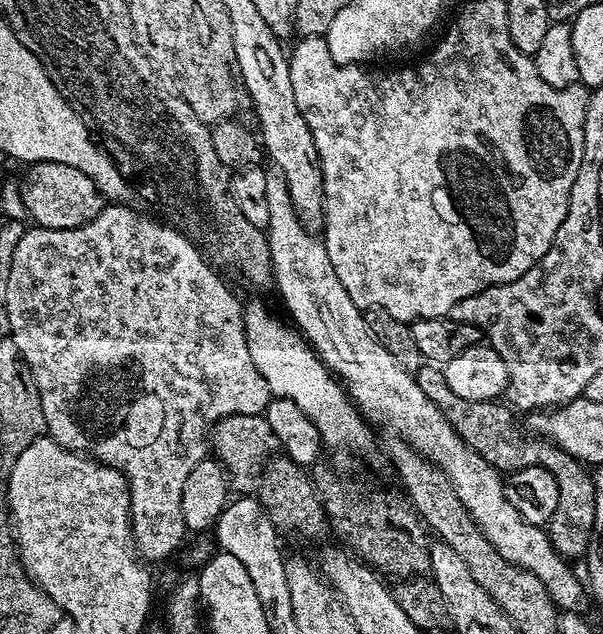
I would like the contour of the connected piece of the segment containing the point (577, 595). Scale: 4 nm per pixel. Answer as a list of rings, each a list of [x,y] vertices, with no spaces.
[[[271,169],[267,171],[267,192],[269,193],[269,225],[265,229],[265,234],[267,236],[267,244],[271,250],[271,273],[273,276],[273,287],[274,290],[279,290],[279,295],[283,298],[283,303],[287,306],[287,311],[291,314],[290,322],[294,324],[296,328],[301,332],[304,339],[307,340],[308,344],[313,348],[316,355],[323,360],[323,366],[330,369],[342,382],[345,384],[345,390],[352,403],[359,408],[360,412],[372,424],[380,423],[383,427],[388,427],[391,431],[396,431],[398,438],[404,443],[414,449],[419,455],[423,455],[434,467],[440,467],[445,473],[445,477],[453,485],[453,489],[457,493],[457,497],[461,499],[461,505],[465,505],[465,509],[471,514],[471,519],[476,525],[485,533],[485,537],[489,537],[489,541],[494,545],[494,547],[499,550],[501,557],[505,557],[505,561],[509,561],[513,565],[517,565],[521,569],[525,569],[529,573],[533,573],[533,577],[537,577],[545,585],[545,589],[549,593],[549,597],[553,600],[556,608],[560,612],[564,611],[576,611],[580,610],[580,606],[583,603],[583,591],[585,595],[585,587],[581,582],[579,584],[579,579],[577,576],[571,572],[572,564],[568,560],[564,559],[562,555],[555,552],[555,546],[551,544],[551,536],[548,534],[543,527],[534,527],[529,525],[526,521],[519,516],[517,509],[513,509],[513,505],[507,499],[507,489],[505,486],[505,479],[501,472],[495,468],[493,465],[489,465],[489,461],[485,461],[485,457],[481,457],[481,453],[477,453],[471,446],[459,436],[453,429],[453,425],[449,425],[449,421],[441,413],[441,409],[437,409],[437,405],[433,405],[433,401],[429,401],[429,397],[425,397],[424,391],[421,389],[421,385],[415,379],[412,372],[401,369],[401,365],[397,365],[397,360],[394,359],[393,353],[389,353],[389,349],[385,349],[385,345],[381,345],[373,337],[373,333],[369,329],[367,324],[366,314],[357,305],[353,305],[353,301],[349,297],[349,293],[345,293],[345,285],[341,285],[341,281],[337,277],[337,272],[333,270],[333,261],[329,261],[329,253],[325,249],[322,238],[316,237],[312,232],[307,230],[305,224],[297,217],[297,213],[293,209],[293,201],[289,197],[289,189],[287,188],[287,182],[285,177],[280,171]]]

